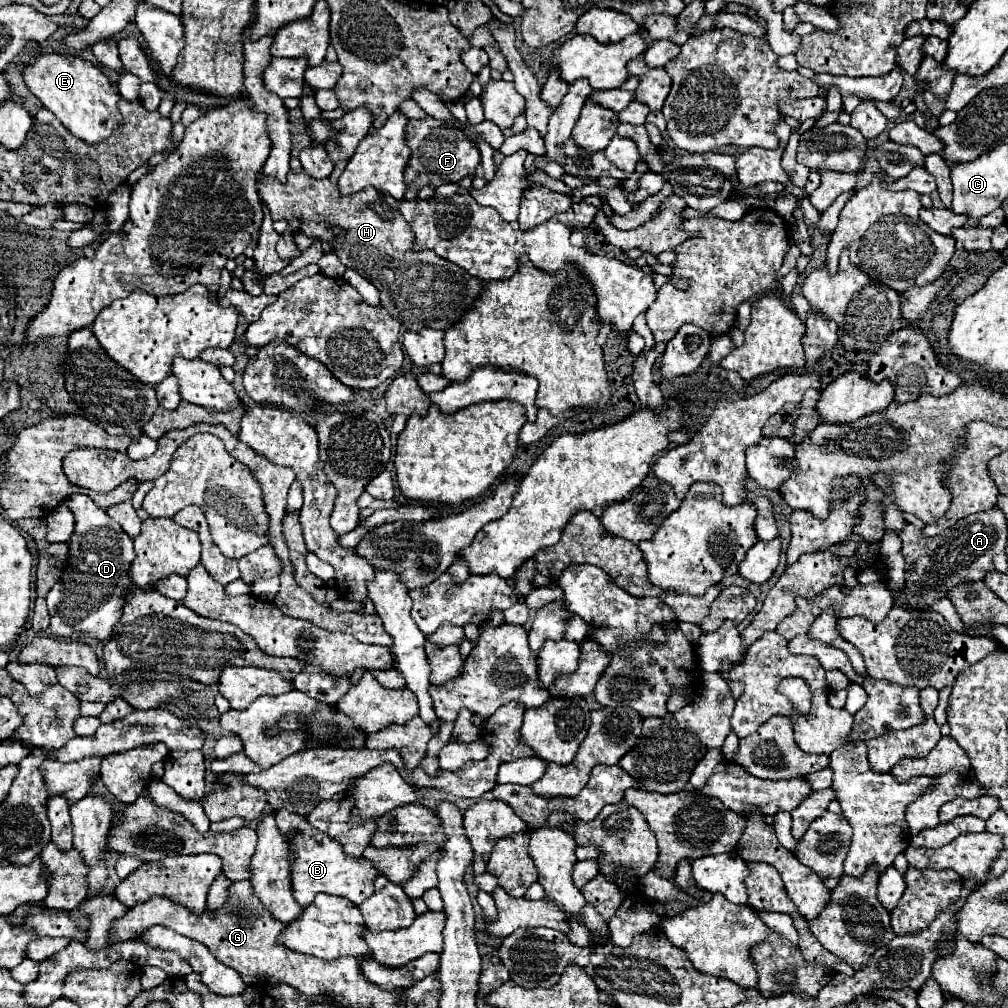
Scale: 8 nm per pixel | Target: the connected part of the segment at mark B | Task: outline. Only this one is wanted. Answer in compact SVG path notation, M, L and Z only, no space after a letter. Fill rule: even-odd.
M287 809L275 811L275 821L281 833L287 837L289 849L293 853L291 861L291 889L293 897L301 907L311 905L317 893L331 893L341 895L353 901L355 905L361 905L367 897L373 893L373 879L377 875L377 869L367 859L353 859L343 853L343 847L331 839L325 833L319 833L317 829L305 825L305 817L297 813L289 813Z

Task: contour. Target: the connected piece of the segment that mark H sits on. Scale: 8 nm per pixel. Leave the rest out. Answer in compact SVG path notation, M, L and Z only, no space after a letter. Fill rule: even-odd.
M289 173L287 183L275 181L273 177L259 177L257 189L261 201L269 207L273 221L291 221L299 217L303 221L299 231L333 245L333 251L345 267L359 271L359 275L369 279L381 291L381 305L391 317L397 317L405 329L421 331L431 327L447 331L457 325L477 303L483 291L483 279L471 277L463 267L437 257L431 249L413 251L415 233L411 225L407 225L399 213L385 219L371 207L371 203L383 201L375 187L367 187L353 195L329 197L325 181L327 179L311 179L305 173ZM333 229L341 229L341 233L335 235Z

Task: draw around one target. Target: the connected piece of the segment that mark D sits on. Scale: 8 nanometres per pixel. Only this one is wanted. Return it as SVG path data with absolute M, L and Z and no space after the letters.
M71 495L67 497L67 505L75 513L75 533L69 539L69 569L47 595L47 607L51 613L49 629L55 637L63 639L87 635L97 641L107 641L121 617L123 593L133 587L127 577L131 557L135 557L133 539L123 533L121 525L111 521L91 497Z

